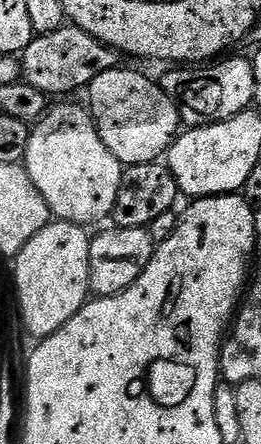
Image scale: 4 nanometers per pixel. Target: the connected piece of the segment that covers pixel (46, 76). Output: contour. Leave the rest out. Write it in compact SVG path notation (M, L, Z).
M65 24L54 32L33 37L31 44L24 49L22 61L24 61L23 81L38 88L43 94L55 96L55 94L72 94L75 90L83 91L94 80L94 76L117 69L121 65L122 58L117 51L90 36L90 32Z

